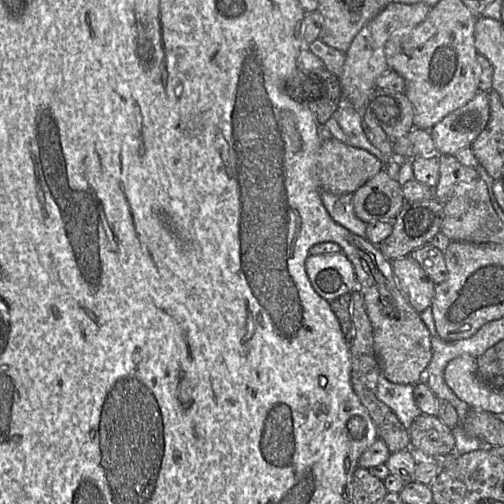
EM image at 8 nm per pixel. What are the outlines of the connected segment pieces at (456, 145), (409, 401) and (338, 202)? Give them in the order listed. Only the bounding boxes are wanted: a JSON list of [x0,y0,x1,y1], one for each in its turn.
[[430,92,489,155],[376,372,422,431],[321,191,367,237]]

